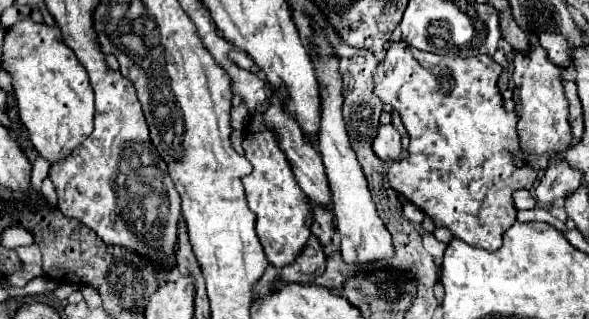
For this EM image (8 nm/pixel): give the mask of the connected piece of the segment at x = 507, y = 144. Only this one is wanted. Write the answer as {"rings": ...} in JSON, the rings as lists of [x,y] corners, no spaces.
{"rings":[[[398,40],[398,42],[390,42],[388,50],[386,50],[386,58],[378,64],[376,72],[374,72],[374,94],[384,102],[384,104],[390,104],[402,118],[402,124],[404,128],[408,130],[410,134],[410,146],[408,146],[408,158],[402,160],[402,162],[394,162],[390,168],[388,168],[388,180],[390,180],[390,186],[404,194],[412,204],[416,204],[424,214],[428,214],[436,226],[446,226],[450,228],[450,232],[454,234],[454,238],[460,238],[464,240],[466,244],[470,246],[476,246],[476,248],[484,248],[484,250],[498,250],[502,246],[502,232],[512,226],[512,222],[516,220],[516,206],[514,206],[514,200],[512,200],[512,192],[518,190],[518,188],[530,188],[536,180],[536,172],[530,170],[528,166],[522,166],[522,168],[516,168],[512,164],[512,156],[518,156],[520,160],[526,162],[524,156],[518,154],[518,134],[516,134],[516,114],[512,112],[506,112],[504,106],[502,106],[502,96],[500,96],[500,90],[498,90],[498,76],[502,72],[502,66],[494,62],[492,56],[472,56],[472,58],[460,58],[460,56],[438,56],[438,54],[432,54],[432,52],[422,52],[422,50],[416,50],[412,46],[408,46],[404,40]]]}

